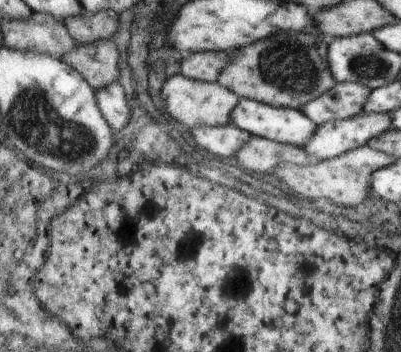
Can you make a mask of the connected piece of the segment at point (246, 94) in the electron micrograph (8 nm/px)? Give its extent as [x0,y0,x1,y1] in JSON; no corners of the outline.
[218,30,337,111]

